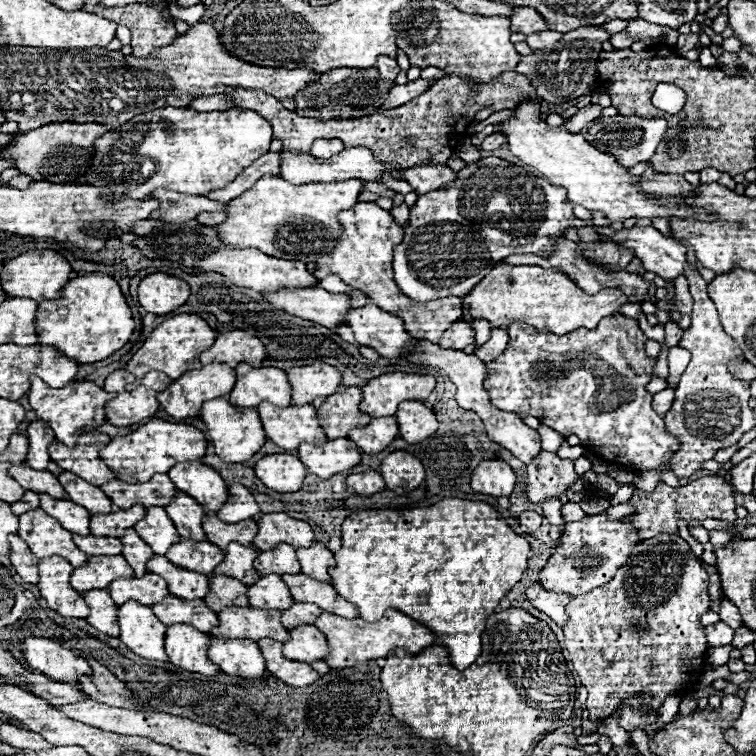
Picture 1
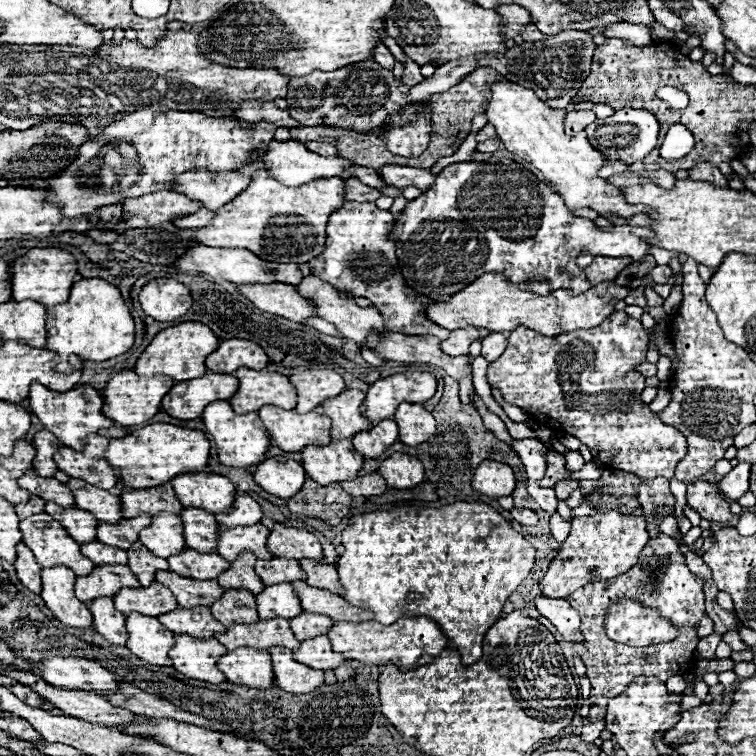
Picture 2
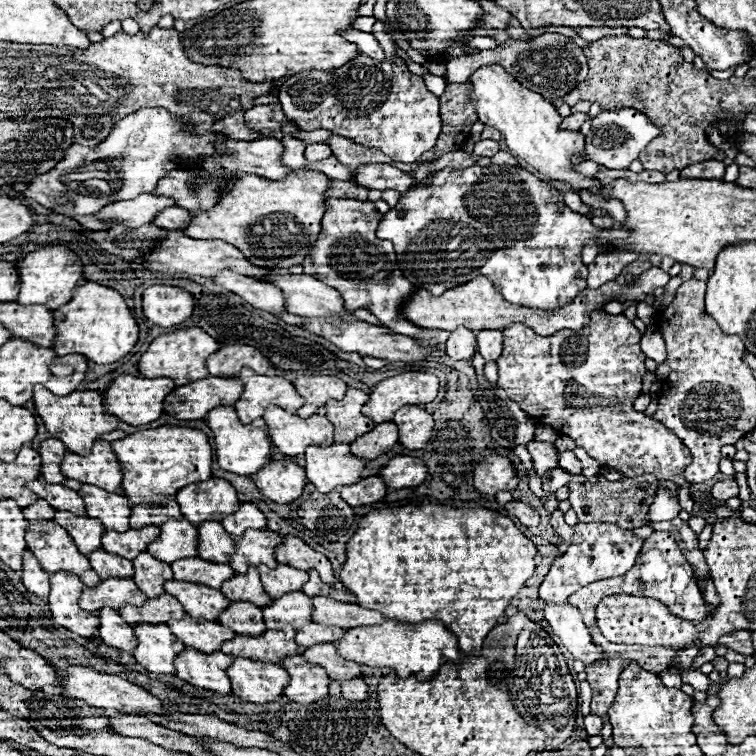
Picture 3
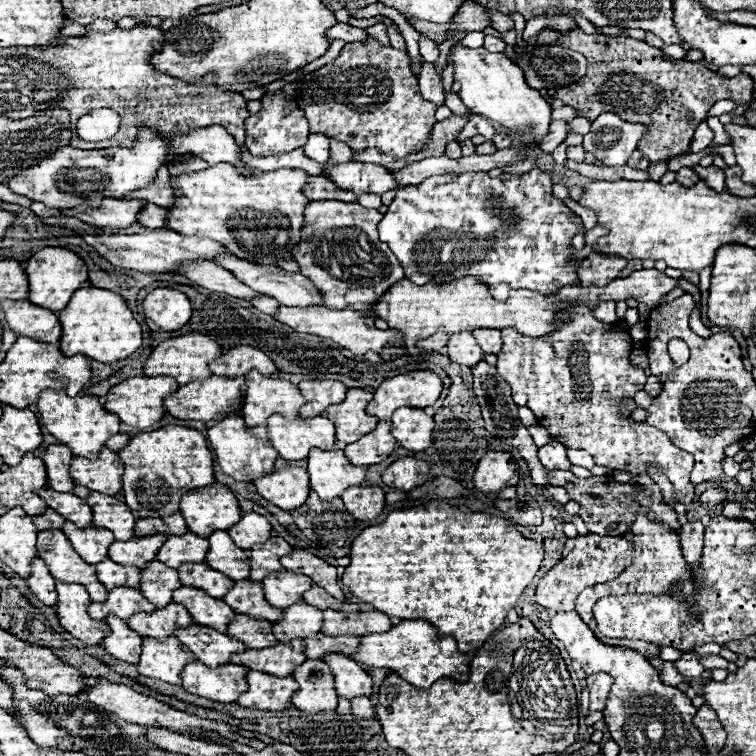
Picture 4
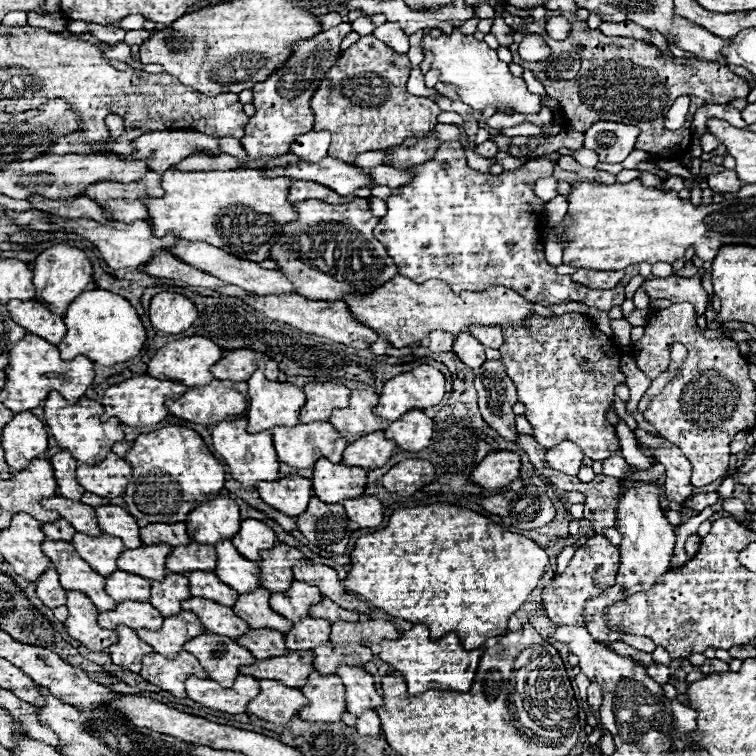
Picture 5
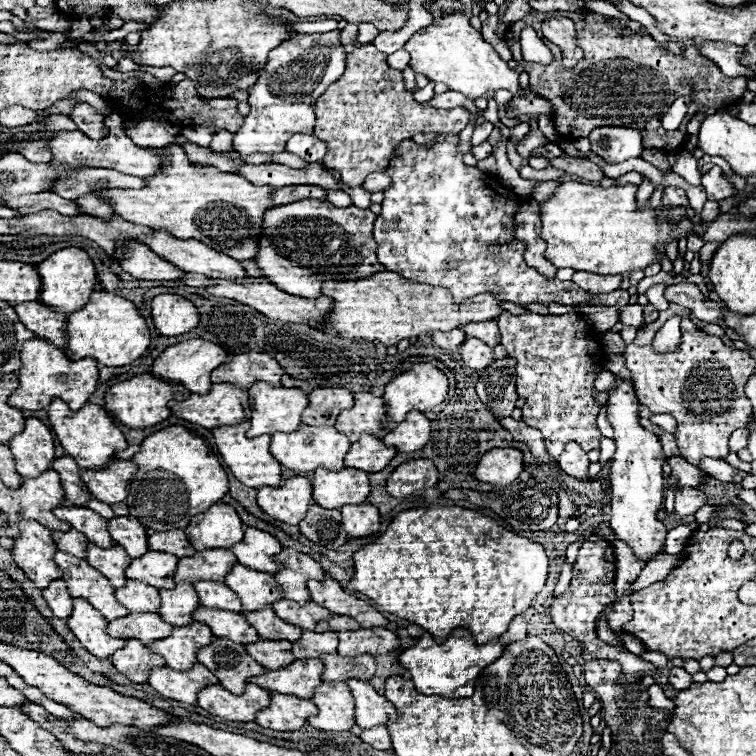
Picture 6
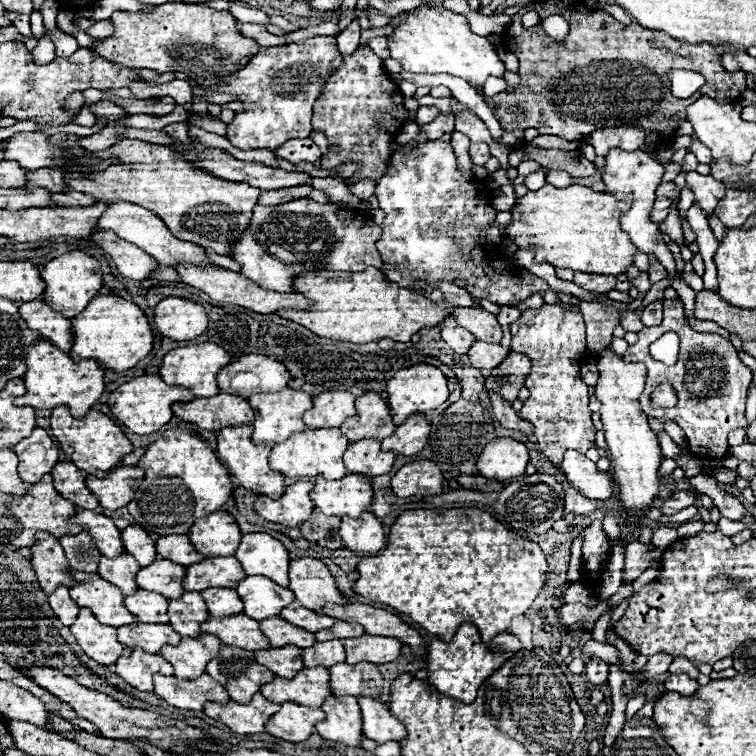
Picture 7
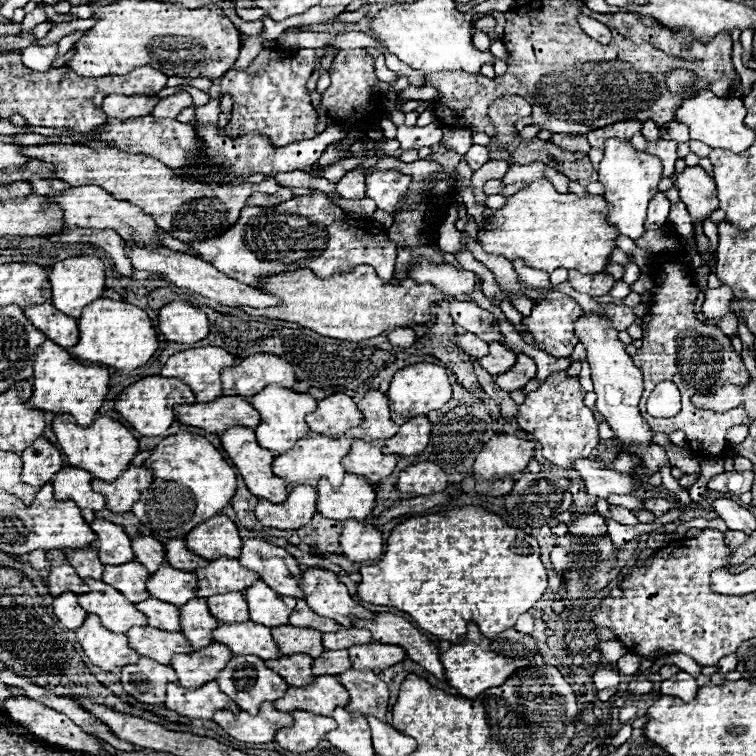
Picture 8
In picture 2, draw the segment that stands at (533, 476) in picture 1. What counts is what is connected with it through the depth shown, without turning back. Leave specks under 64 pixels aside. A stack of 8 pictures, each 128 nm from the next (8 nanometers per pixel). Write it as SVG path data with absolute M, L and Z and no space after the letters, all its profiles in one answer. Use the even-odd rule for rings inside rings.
M550 450L548 452L548 468L546 468L546 476L540 480L542 488L554 488L556 482L560 480L568 480L568 470L564 466L564 456Z

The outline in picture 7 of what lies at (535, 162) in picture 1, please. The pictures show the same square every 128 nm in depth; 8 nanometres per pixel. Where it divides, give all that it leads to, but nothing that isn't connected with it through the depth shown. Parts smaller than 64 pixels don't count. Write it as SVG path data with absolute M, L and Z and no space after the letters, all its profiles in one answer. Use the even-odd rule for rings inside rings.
M418 6L412 12L406 12L406 18L394 26L388 36L388 48L392 58L402 64L404 70L416 74L450 74L468 80L470 84L482 86L488 76L502 78L504 64L498 58L494 46L470 30L466 16L454 14L446 8Z

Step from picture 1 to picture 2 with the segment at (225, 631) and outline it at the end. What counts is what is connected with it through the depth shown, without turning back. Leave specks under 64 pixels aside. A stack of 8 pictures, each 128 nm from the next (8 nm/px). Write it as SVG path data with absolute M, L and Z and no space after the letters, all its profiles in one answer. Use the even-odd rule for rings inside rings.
M274 618L258 624L234 624L226 634L214 636L228 650L236 650L238 646L248 646L254 650L268 650L272 646L284 646L290 650L300 648L300 642L294 638L292 630L288 630L288 620Z

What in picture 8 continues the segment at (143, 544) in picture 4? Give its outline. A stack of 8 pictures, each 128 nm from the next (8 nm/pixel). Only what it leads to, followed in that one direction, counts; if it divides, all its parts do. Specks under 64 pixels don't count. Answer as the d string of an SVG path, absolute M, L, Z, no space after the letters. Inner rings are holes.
M160 566L160 570L148 578L148 592L174 606L184 606L188 600L196 598L196 588L198 578L194 572L176 570L172 566Z

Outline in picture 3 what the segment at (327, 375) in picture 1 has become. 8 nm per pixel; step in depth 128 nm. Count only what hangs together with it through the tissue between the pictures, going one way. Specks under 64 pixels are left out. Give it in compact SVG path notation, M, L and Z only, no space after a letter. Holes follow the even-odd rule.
M300 376L294 382L300 396L304 396L306 404L298 410L300 418L308 418L316 414L320 406L324 406L328 400L340 400L344 398L348 384L334 376Z

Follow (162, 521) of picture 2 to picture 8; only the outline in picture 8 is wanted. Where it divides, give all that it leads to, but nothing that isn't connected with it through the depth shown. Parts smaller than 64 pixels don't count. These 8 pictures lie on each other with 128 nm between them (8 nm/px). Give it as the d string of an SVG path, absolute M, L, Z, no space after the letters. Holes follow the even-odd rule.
M220 558L210 562L206 568L196 570L198 574L198 590L196 596L210 598L214 594L226 592L244 592L250 588L260 576L246 566L240 566L240 560Z

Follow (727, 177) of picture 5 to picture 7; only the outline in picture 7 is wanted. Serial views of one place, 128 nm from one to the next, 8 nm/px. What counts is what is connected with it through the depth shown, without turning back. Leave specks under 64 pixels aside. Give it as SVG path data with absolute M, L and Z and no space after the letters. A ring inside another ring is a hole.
M688 172L686 174L686 184L694 192L694 202L704 210L704 212L714 212L718 206L720 198L726 192L726 186L718 180L714 180L710 174L698 174L698 172Z

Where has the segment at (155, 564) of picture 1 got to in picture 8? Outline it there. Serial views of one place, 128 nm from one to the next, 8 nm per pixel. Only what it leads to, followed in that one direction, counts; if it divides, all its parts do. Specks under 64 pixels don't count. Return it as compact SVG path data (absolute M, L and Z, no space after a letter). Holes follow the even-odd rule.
M256 622L222 624L212 632L214 642L224 642L234 654L254 654L258 658L280 658L276 640L270 628Z

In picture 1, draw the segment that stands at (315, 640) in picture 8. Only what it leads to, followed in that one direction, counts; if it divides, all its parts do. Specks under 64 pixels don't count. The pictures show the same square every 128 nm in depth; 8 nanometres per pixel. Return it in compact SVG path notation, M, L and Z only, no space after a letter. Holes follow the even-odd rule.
M230 542L228 550L224 554L226 558L214 570L214 574L224 574L224 576L230 576L230 578L244 582L246 586L252 586L252 582L256 582L256 578L260 578L252 566L252 562L256 560L256 554L258 554L256 548L242 546L238 542Z

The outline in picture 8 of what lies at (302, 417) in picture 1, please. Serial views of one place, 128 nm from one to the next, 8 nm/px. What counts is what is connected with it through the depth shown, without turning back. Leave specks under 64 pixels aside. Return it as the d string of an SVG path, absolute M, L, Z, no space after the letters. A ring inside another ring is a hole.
M310 434L302 440L296 442L292 450L286 454L280 454L274 458L274 474L286 482L300 482L300 480L318 480L318 478L328 478L334 486L338 486L346 474L342 466L342 458L350 452L350 440L346 436L340 438L328 438L320 434Z

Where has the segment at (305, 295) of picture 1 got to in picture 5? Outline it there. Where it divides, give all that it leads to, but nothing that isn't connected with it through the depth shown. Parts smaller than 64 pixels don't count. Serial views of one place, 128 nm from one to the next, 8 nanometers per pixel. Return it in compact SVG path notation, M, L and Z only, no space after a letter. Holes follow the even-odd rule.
M156 254L156 258L152 258L152 262L148 262L148 266L142 266L140 272L154 276L154 278L170 278L170 280L182 280L190 286L202 286L202 288L210 288L216 290L220 286L224 286L226 282L220 282L218 278L204 274L184 262L178 262L176 258L172 258L170 254Z

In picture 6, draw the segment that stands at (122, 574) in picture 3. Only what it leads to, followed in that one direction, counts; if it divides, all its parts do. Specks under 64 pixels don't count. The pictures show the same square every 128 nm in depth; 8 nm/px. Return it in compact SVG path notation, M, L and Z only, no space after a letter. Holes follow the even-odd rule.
M128 580L128 584L124 588L116 590L116 598L130 612L158 614L158 610L160 610L160 592L152 590L152 586L144 586L142 582Z

